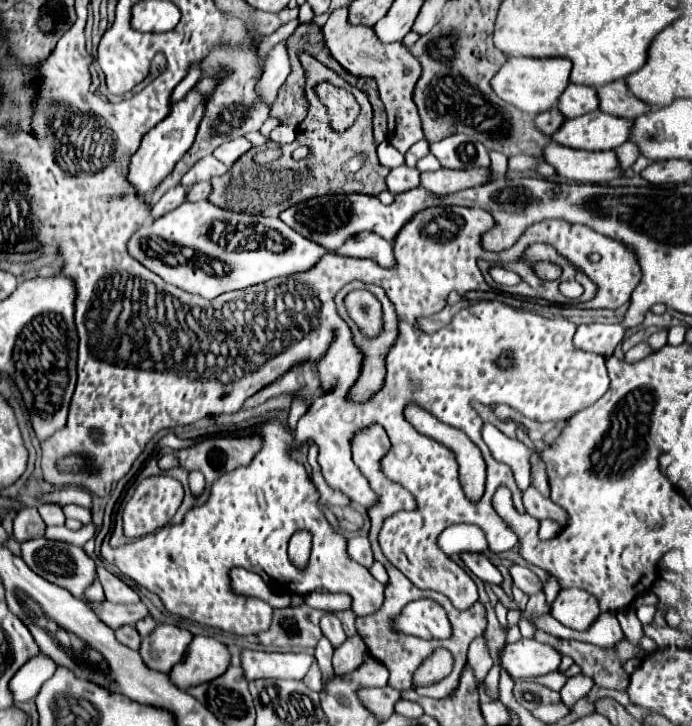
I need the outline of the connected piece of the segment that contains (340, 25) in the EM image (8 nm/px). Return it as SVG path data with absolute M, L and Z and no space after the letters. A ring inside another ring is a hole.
M338 8L330 14L328 22L322 28L324 42L330 50L330 54L354 76L366 76L374 78L378 84L380 98L386 106L388 114L388 142L402 154L408 152L412 144L422 140L422 128L416 104L412 100L412 90L416 80L420 78L420 64L410 54L408 48L404 48L400 42L394 44L382 44L374 30L368 26L350 26L348 24L348 8Z

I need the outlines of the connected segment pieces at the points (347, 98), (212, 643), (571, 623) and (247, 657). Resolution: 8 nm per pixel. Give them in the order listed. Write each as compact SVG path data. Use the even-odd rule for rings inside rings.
M318 82L316 84L316 96L320 98L320 102L328 110L332 130L344 132L358 118L360 106L350 92L342 90L342 88L336 88L330 82Z
M194 636L192 642L188 644L188 650L184 652L184 658L168 672L168 676L172 678L172 682L178 688L188 690L190 686L198 686L198 684L218 678L220 674L224 674L228 664L230 664L230 654L222 642L218 642L216 638L210 638L210 636Z
M580 588L560 590L556 602L552 604L552 616L574 630L586 630L598 614L598 600Z
M242 650L240 662L246 680L258 678L294 678L302 680L312 664L312 654L282 654L282 652L254 652Z

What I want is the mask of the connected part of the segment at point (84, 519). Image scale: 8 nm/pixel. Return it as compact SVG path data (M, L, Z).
M71 504L64 506L63 512L66 518L79 520L82 522L82 524L90 524L90 522L92 522L92 516L90 516L90 508L84 508L84 506Z

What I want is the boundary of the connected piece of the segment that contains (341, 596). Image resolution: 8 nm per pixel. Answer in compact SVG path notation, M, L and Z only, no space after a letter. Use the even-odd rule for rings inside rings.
M312 592L305 596L305 603L313 608L326 612L339 612L351 607L351 598L344 593L319 593Z

